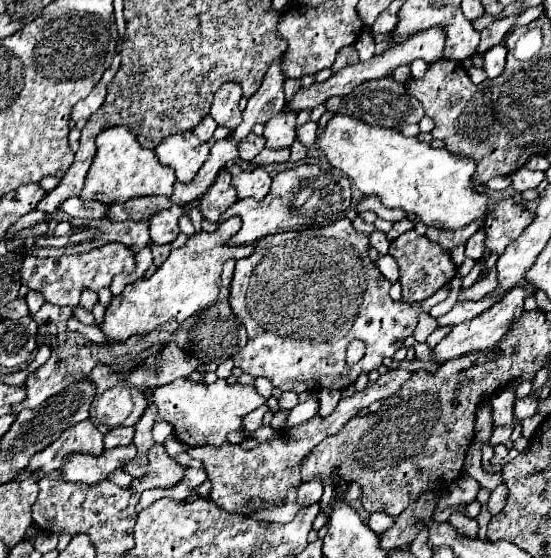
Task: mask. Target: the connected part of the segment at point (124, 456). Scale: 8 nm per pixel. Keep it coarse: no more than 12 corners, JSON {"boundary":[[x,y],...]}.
{"boundary":[[115,447],[101,457],[71,455],[67,481],[99,483],[135,459],[137,449]]}

